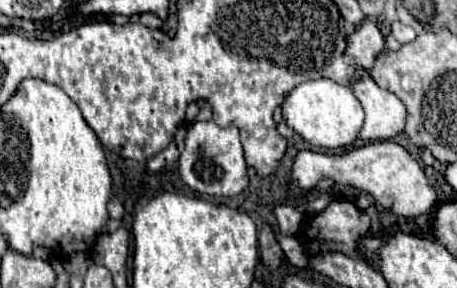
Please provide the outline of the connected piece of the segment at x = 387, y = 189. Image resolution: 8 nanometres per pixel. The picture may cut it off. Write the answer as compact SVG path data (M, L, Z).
M379 140L375 144L367 144L365 148L353 148L345 154L323 154L301 150L291 166L291 180L287 184L287 196L293 198L295 188L311 192L321 180L333 180L333 188L345 190L353 188L357 192L369 192L377 204L383 206L385 212L393 216L414 218L430 213L437 202L437 191L432 185L421 166L411 158L411 154L391 140Z

